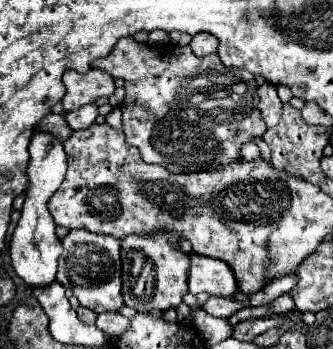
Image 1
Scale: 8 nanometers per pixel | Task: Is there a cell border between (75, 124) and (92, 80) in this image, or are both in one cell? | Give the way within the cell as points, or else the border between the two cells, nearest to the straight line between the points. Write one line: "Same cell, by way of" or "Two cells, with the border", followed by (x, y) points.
Two cells, with the border (65, 113), (77, 110), (81, 107), (85, 107), (86, 104), (94, 103)

